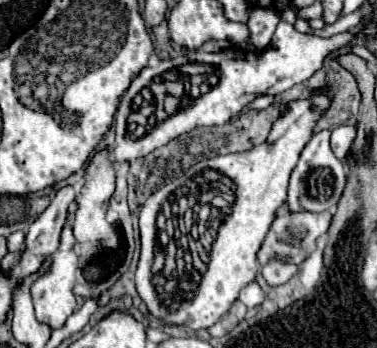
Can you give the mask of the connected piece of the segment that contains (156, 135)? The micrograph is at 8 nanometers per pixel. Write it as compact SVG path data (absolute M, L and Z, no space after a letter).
M279 22L277 30L273 34L271 46L267 50L263 50L263 54L255 54L251 50L245 48L227 48L219 52L207 53L196 51L195 62L203 62L204 64L213 64L219 66L221 76L219 76L219 84L209 88L207 94L201 94L193 104L177 110L173 116L169 116L165 122L143 128L133 120L133 98L151 84L151 80L155 76L161 76L163 72L177 68L177 58L169 58L169 60L161 60L155 66L147 66L141 70L141 74L131 82L129 90L125 92L125 96L121 98L119 110L117 110L117 138L115 138L115 150L113 150L113 158L115 160L133 160L133 158L141 158L147 156L151 150L167 144L171 138L189 132L195 126L217 126L217 124L227 124L233 116L237 116L243 106L247 106L249 102L253 102L257 96L263 94L281 94L285 90L289 90L291 86L311 78L319 68L323 68L323 62L327 58L331 58L333 54L337 54L341 48L349 48L353 44L355 34L353 32L341 32L335 34L331 38L321 38L321 36L313 36L313 34L301 34L297 32L291 24L287 22Z

